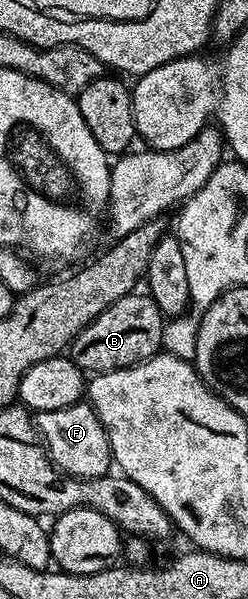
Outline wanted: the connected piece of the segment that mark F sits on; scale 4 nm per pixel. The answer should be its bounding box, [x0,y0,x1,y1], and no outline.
[36,403,111,477]

